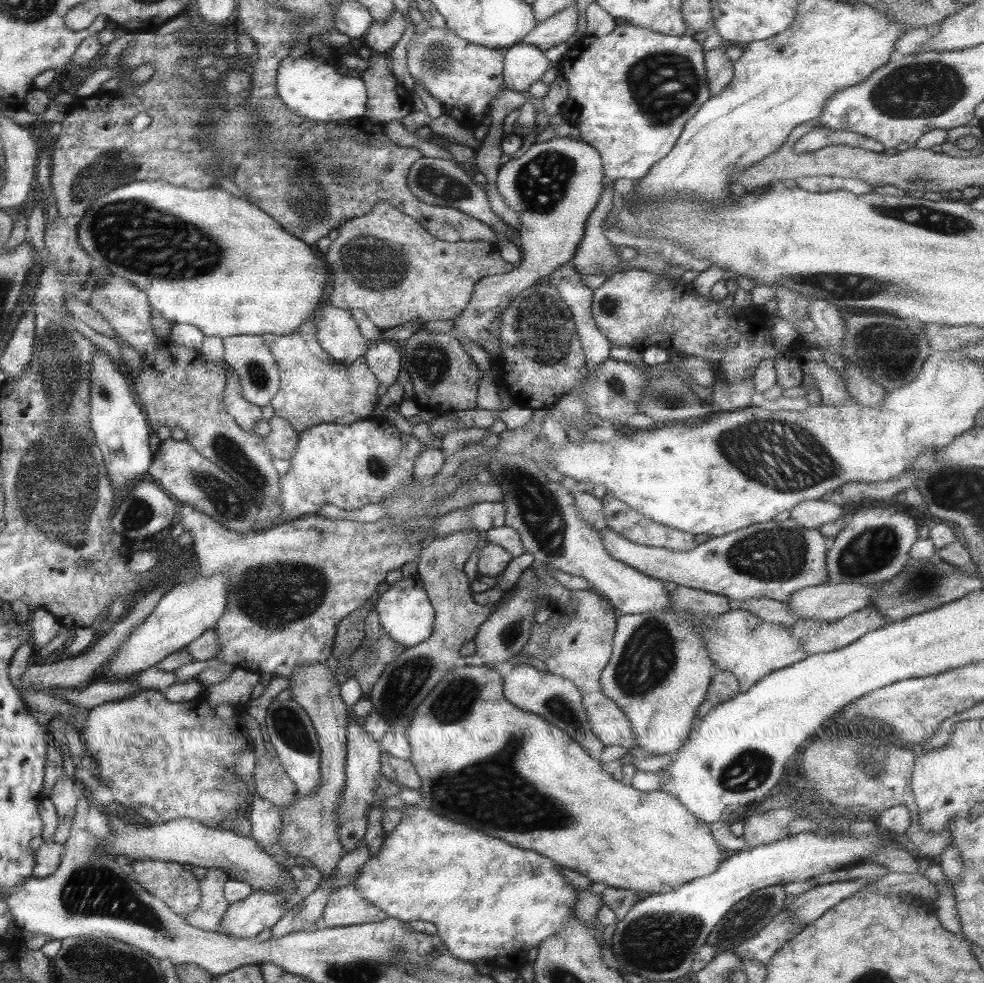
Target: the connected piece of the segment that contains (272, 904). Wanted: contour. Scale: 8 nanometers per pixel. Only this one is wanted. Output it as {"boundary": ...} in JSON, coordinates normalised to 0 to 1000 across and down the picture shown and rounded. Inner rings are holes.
{"boundary":[[[260,905],[238,920],[233,920],[227,930],[224,949],[238,954],[256,954],[271,944],[276,944],[291,928],[291,917],[279,905]]]}

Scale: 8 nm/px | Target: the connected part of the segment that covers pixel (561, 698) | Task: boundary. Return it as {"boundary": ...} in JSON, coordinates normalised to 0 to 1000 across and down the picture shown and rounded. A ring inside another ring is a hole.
{"boundary":[[[524,677],[523,680],[511,691],[512,698],[512,710],[522,718],[528,719],[530,722],[546,726],[551,730],[554,730],[557,734],[560,734],[563,739],[572,743],[583,754],[589,757],[600,771],[604,771],[606,774],[611,774],[611,769],[614,763],[614,758],[611,753],[606,751],[606,748],[602,745],[596,721],[591,718],[591,710],[587,700],[576,691],[570,690],[559,684],[545,682],[545,680],[539,677]]]}

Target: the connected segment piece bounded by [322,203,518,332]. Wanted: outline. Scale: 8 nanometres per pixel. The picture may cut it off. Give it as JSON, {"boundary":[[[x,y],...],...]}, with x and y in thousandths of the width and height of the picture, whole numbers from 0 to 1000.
{"boundary":[[[383,207],[376,217],[348,228],[343,236],[345,239],[337,245],[333,256],[327,259],[333,267],[335,276],[330,308],[348,314],[370,315],[370,319],[388,338],[425,323],[437,327],[465,322],[479,304],[482,291],[490,283],[512,280],[526,270],[512,266],[502,245],[448,245],[427,230],[427,227],[394,207]]]}

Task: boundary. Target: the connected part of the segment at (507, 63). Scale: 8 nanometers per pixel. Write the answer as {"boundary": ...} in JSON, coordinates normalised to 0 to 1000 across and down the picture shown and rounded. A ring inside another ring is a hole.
{"boundary":[[[533,45],[520,46],[512,55],[511,84],[514,91],[522,94],[538,92],[555,72],[569,68],[569,64],[559,63],[547,47]]]}

